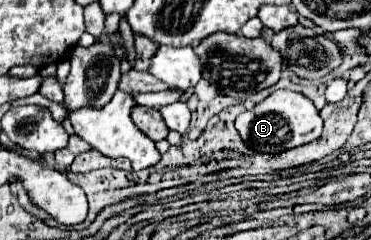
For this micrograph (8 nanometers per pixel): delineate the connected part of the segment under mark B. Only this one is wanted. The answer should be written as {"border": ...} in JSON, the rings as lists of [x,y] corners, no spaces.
{"border":[[[274,90],[252,110],[246,110],[236,118],[236,130],[252,150],[274,154],[316,140],[322,134],[322,118],[312,100],[302,92]]]}

